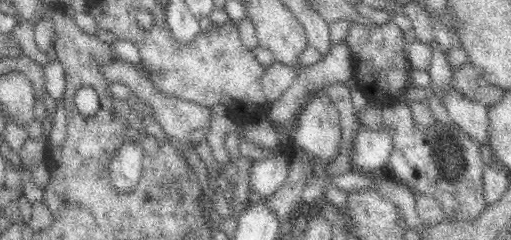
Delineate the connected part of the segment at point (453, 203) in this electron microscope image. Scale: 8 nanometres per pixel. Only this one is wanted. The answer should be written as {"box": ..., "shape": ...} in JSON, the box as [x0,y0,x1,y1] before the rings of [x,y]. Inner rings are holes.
{"box":[383,104,485,222],"shape":[[[388,104],[383,106],[383,123],[387,123],[395,132],[395,148],[389,158],[389,170],[396,182],[405,185],[411,191],[429,193],[440,205],[444,220],[475,222],[485,209],[482,195],[483,160],[481,159],[481,143],[465,133],[457,123],[446,119],[443,122],[435,119],[425,130],[426,140],[417,144],[417,132],[413,124],[414,113],[410,104]],[[399,122],[401,122],[401,146],[399,146]],[[401,148],[401,155],[399,155]],[[417,148],[417,160],[415,160]]]}

